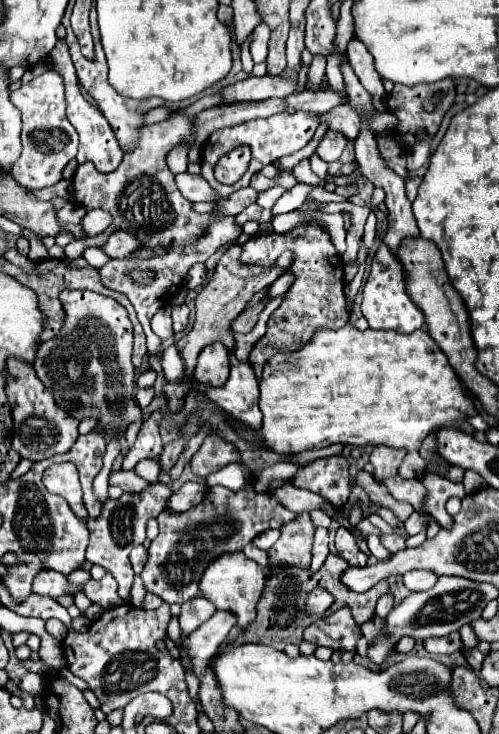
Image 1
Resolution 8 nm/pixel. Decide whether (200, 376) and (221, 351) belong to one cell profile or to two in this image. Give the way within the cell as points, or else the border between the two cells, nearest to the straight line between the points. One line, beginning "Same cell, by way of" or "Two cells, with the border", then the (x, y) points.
Same cell, by way of (207, 375)

